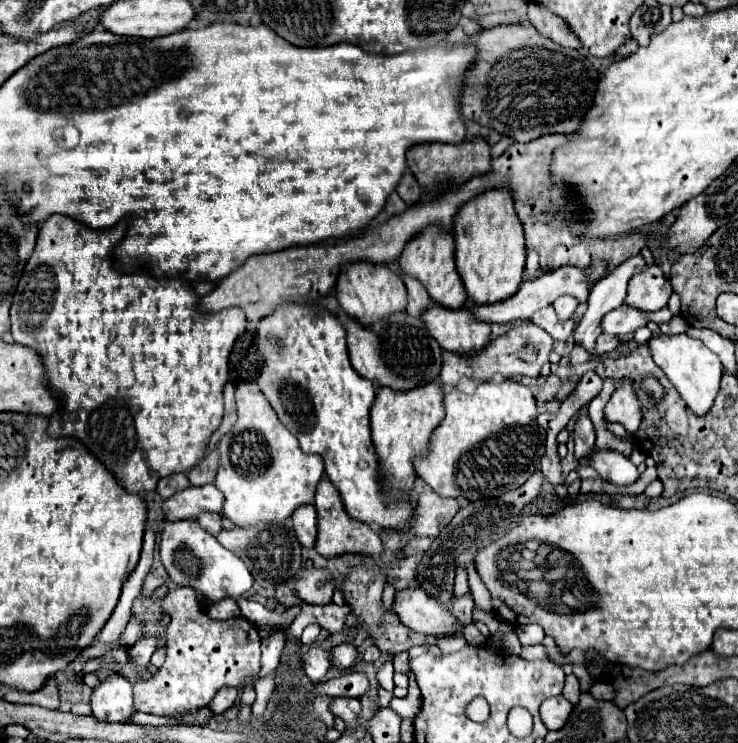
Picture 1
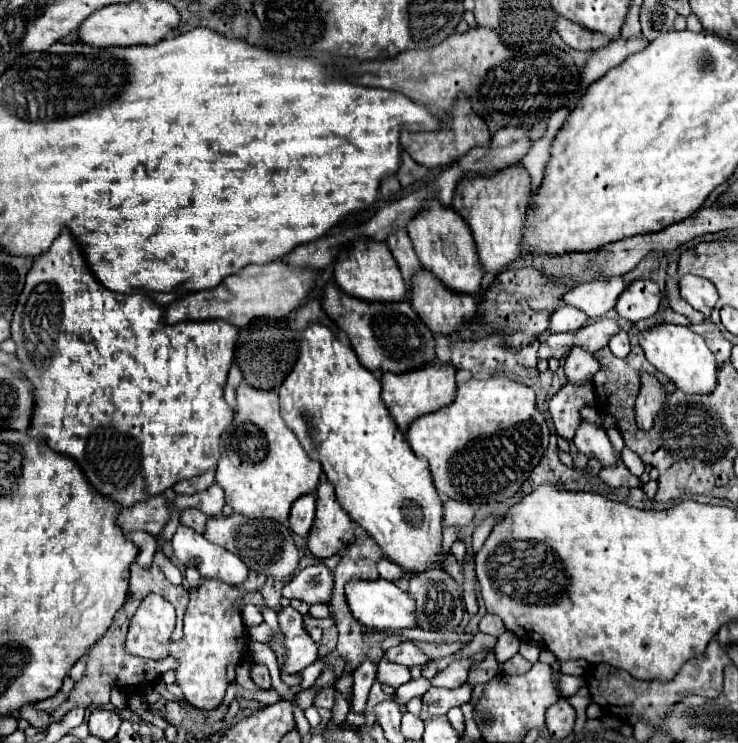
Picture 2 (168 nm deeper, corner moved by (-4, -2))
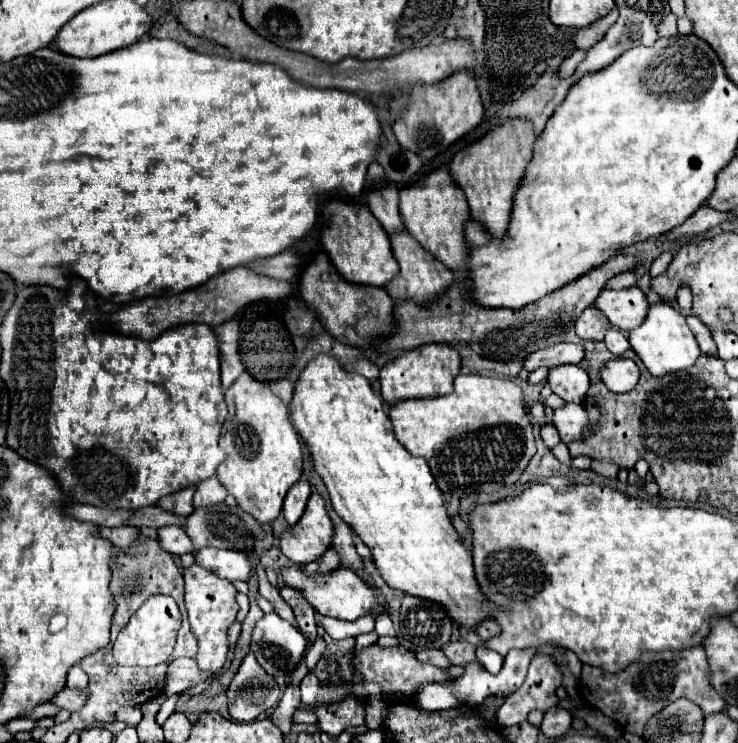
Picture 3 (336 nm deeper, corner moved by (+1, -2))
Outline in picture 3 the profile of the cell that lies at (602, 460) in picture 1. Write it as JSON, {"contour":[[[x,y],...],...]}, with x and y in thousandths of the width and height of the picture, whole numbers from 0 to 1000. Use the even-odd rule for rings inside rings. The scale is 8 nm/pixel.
{"contour":[[[768,541],[763,549],[752,552],[749,571],[757,579],[760,592],[768,598],[779,592],[793,592],[801,584],[801,568],[787,544]]]}

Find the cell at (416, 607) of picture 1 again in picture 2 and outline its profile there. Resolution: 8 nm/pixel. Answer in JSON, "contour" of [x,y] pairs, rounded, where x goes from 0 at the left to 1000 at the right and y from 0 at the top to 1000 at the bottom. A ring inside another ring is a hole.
{"contour":[[[512,778],[507,783],[499,781],[474,781],[469,786],[469,810],[474,813],[474,824],[480,832],[491,834],[493,843],[504,845],[561,845],[564,843],[564,818],[561,808],[545,797],[534,783]]]}

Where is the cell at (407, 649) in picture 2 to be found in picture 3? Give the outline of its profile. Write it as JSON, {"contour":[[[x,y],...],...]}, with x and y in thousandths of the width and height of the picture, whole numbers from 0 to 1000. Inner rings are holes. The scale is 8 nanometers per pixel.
{"contour":[[[570,875],[570,878],[562,878],[562,883],[565,883],[565,888],[581,891],[581,894],[587,894],[592,899],[608,899],[608,891],[603,888],[598,875]]]}

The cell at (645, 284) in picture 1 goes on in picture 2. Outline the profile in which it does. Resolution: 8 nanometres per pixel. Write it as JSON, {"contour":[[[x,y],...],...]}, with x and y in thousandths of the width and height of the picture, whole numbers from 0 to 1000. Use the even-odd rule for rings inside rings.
{"contour":[[[878,374],[859,377],[859,382],[854,382],[854,388],[846,388],[843,398],[837,398],[832,417],[843,428],[862,436],[892,420],[894,401],[897,401],[894,388],[883,377],[878,377]]]}

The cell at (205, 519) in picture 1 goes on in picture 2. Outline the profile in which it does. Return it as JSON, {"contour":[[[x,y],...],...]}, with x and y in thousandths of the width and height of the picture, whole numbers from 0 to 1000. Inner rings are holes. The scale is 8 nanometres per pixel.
{"contour":[[[252,684],[244,689],[244,705],[255,708],[255,711],[263,711],[266,716],[276,716],[276,708],[279,708],[279,700],[285,694],[279,694],[276,689],[268,689],[266,684]]]}

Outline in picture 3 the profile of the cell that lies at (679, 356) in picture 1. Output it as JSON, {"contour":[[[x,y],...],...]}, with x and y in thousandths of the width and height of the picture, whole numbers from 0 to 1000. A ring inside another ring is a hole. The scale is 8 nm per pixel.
{"contour":[[[890,406],[879,415],[874,433],[852,447],[852,460],[860,476],[869,482],[869,487],[885,506],[901,506],[909,501],[934,498],[950,479],[950,471],[944,466],[939,447],[928,433],[928,425],[901,406]]]}

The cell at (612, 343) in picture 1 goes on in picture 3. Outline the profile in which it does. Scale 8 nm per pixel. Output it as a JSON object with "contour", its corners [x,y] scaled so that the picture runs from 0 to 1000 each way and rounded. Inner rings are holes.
{"contour":[[[825,441],[825,444],[822,444],[822,452],[820,452],[817,460],[822,463],[825,474],[831,474],[833,479],[841,479],[841,476],[852,468],[850,455],[847,455],[836,441]]]}

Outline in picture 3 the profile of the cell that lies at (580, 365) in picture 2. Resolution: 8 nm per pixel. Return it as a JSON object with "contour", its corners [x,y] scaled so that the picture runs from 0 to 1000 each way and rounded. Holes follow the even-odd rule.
{"contour":[[[760,490],[747,495],[741,514],[755,533],[760,533],[766,541],[779,544],[787,544],[798,525],[798,506],[782,490]]]}

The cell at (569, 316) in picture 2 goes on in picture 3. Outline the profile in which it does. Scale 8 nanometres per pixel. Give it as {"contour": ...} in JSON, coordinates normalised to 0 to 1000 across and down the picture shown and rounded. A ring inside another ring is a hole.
{"contour":[[[804,409],[790,417],[790,423],[779,431],[779,447],[790,458],[817,458],[825,441],[822,425]]]}

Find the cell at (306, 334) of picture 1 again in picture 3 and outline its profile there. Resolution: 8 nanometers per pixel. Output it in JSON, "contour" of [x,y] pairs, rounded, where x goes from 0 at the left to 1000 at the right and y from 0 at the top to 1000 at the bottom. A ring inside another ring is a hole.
{"contour":[[[432,476],[405,503],[392,549],[394,571],[413,592],[454,689],[484,716],[492,732],[500,735],[519,781],[549,799],[592,808],[608,821],[611,834],[625,843],[641,845],[660,834],[668,816],[657,813],[657,802],[652,802],[652,794],[644,786],[638,743],[627,738],[622,719],[608,703],[600,665],[587,646],[581,624],[573,616],[557,614],[538,595],[530,565],[519,552],[519,538],[505,528],[500,511],[489,503],[470,501],[454,479]]]}

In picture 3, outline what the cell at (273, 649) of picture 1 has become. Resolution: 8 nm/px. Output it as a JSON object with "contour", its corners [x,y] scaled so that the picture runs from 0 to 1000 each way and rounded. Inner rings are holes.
{"contour":[[[343,878],[332,883],[310,923],[310,961],[321,972],[337,972],[375,950],[378,926],[373,915],[359,907]]]}

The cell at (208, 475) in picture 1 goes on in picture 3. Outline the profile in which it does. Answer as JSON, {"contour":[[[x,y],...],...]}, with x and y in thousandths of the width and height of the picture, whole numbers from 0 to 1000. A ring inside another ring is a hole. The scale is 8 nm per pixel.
{"contour":[[[253,654],[237,665],[218,670],[215,681],[232,689],[240,689],[245,694],[256,694],[262,689],[262,665],[264,665],[264,654]]]}

